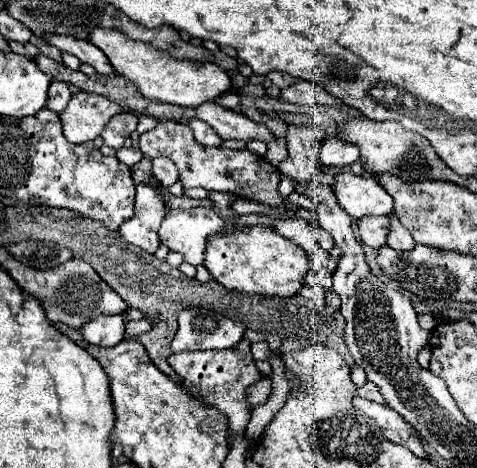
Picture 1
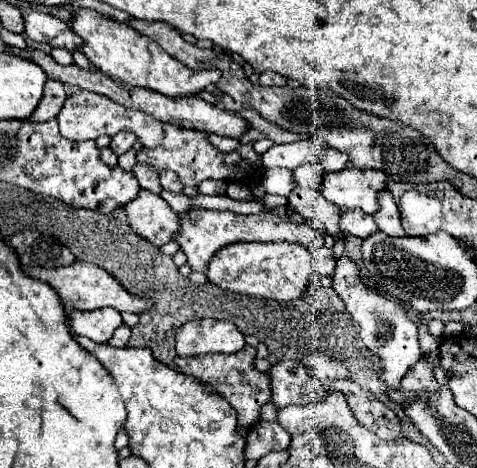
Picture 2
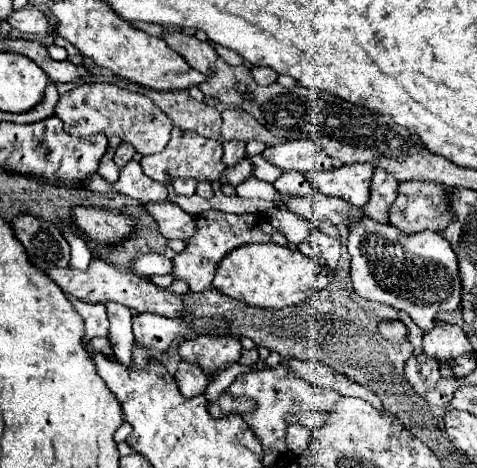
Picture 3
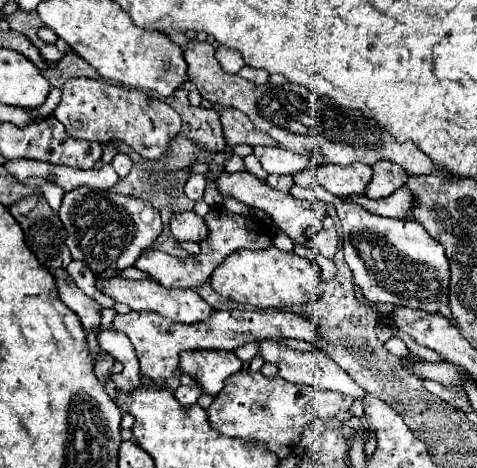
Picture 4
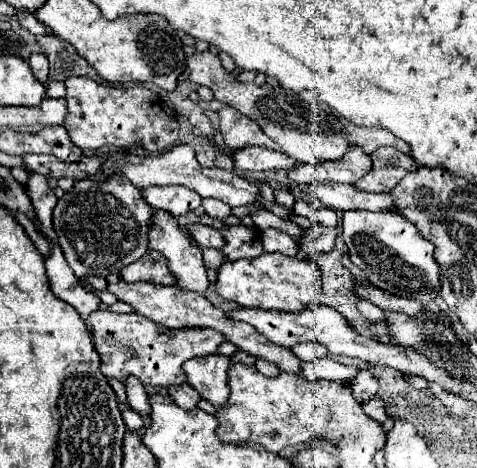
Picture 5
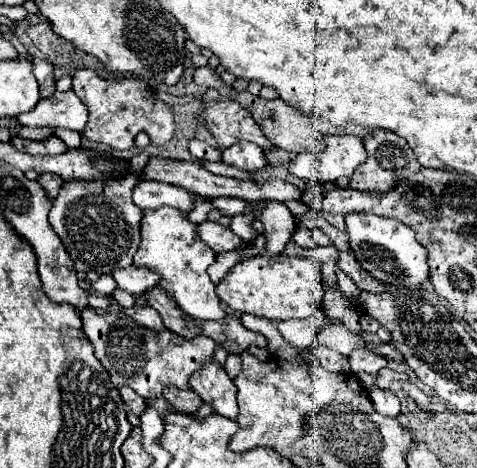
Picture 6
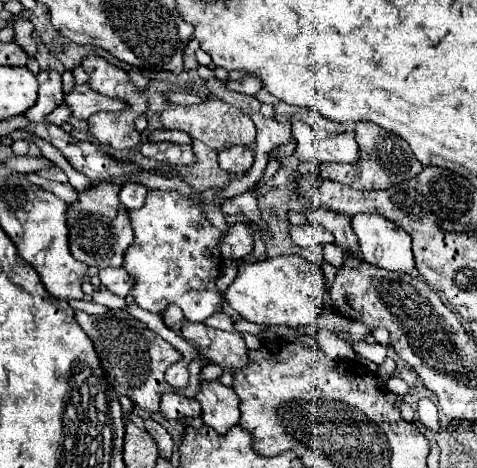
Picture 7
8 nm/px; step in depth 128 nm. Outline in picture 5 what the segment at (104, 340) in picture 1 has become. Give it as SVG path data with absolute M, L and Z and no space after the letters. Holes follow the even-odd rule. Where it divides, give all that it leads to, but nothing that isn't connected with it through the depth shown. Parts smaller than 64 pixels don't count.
M58 242L52 244L52 252L46 258L46 276L48 276L48 284L50 284L50 290L54 292L54 296L58 296L60 300L74 306L82 318L86 318L90 312L98 310L100 298L80 284L80 280L68 268Z

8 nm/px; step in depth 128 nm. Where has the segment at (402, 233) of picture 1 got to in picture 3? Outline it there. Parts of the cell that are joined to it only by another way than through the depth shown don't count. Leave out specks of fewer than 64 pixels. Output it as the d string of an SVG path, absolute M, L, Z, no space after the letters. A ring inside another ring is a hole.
M380 168L374 170L372 176L372 188L370 188L370 200L364 206L366 216L378 220L378 222L388 222L388 208L394 202L398 182L390 172L384 172Z

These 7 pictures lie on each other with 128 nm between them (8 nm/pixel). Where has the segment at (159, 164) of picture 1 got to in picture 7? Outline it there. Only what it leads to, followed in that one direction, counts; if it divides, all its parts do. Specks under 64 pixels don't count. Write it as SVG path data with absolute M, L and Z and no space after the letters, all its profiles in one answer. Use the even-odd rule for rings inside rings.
M124 184L118 192L118 198L126 208L132 210L132 208L140 208L144 204L146 192L148 190L142 184Z

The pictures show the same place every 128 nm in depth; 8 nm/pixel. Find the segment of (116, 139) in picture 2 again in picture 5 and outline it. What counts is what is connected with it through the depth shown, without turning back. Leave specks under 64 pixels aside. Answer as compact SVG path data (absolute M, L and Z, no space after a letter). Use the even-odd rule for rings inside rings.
M112 176L104 182L80 180L72 190L64 192L52 216L54 232L66 256L68 266L78 278L108 276L120 268L136 262L148 252L148 226L152 208L144 202L138 188L122 176Z

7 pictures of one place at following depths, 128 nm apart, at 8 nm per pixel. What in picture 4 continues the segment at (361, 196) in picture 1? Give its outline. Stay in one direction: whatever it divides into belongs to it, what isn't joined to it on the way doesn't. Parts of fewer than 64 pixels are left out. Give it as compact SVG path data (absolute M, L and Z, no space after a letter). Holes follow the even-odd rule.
M354 162L350 166L322 164L312 170L302 170L292 178L296 186L302 186L302 188L322 186L334 196L364 194L364 188L372 178L372 166L360 164L360 162Z

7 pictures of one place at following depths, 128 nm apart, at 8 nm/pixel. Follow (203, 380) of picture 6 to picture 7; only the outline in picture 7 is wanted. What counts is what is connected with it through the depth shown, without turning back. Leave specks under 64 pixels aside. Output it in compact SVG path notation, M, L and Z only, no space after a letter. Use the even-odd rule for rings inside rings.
M202 382L198 394L194 396L202 406L202 420L206 426L224 434L240 420L238 396L232 388L216 382Z

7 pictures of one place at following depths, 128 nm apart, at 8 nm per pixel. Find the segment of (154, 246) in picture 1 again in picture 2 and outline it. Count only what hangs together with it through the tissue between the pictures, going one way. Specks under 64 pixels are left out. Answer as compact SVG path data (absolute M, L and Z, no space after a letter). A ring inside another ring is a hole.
M140 190L138 196L126 204L128 222L136 234L144 236L156 246L170 242L180 232L180 218L156 194Z

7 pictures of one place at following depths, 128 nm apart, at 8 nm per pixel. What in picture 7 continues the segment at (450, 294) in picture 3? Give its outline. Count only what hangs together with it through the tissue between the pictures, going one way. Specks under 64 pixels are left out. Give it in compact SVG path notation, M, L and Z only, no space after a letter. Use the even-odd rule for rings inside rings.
M356 214L352 228L358 236L360 256L392 272L412 272L412 240L394 222L378 214Z

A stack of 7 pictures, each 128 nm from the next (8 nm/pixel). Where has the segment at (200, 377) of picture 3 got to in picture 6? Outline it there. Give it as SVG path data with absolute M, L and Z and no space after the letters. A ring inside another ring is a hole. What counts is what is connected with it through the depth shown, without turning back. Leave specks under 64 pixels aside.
M176 386L164 388L164 398L176 412L194 414L202 406L202 398L194 390L180 390Z

